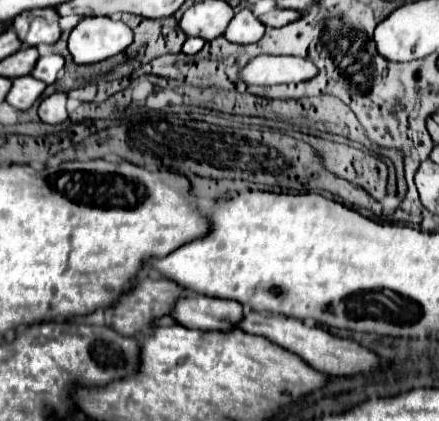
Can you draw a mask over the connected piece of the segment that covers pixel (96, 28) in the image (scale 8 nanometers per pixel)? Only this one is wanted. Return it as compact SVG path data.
M82 17L68 37L68 51L76 63L104 61L132 43L132 29L110 17Z

